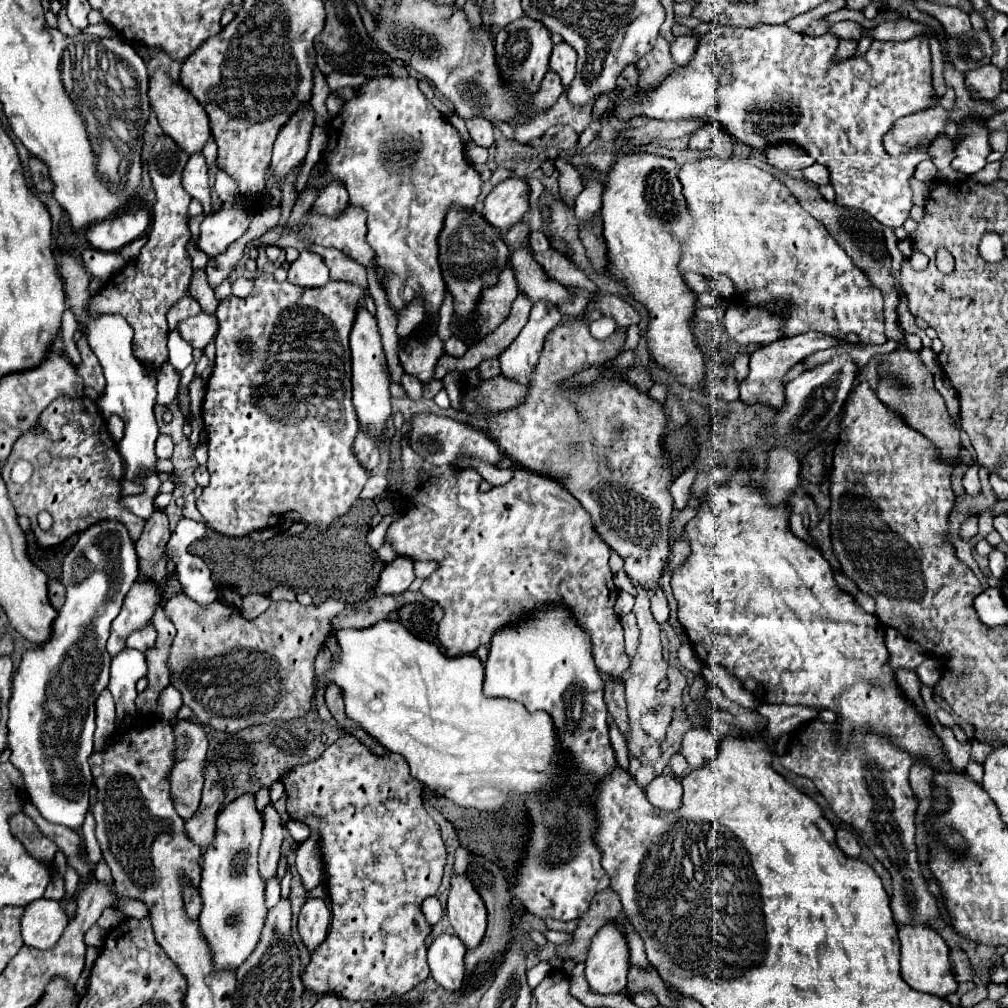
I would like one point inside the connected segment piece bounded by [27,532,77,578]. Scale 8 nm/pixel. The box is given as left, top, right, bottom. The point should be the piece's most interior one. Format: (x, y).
(49, 560)

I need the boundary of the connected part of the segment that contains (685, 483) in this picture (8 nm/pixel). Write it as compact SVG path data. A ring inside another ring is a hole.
M689 466L685 468L685 472L673 482L671 486L671 496L675 500L675 508L681 510L687 506L687 500L689 500L689 488L691 484L695 482L695 476L697 476L697 468L695 466Z

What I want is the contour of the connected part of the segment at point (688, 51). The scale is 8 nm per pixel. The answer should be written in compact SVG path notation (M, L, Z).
M689 34L689 36L677 36L671 42L671 56L679 66L687 66L689 60L693 60L695 56L695 48L697 48L699 36L697 34Z

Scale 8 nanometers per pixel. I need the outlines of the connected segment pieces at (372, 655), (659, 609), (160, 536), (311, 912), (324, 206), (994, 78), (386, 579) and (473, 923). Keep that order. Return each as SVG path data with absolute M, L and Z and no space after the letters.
M383 620L381 624L375 624L365 630L339 630L337 632L337 642L341 646L341 654L337 656L337 664L331 662L329 668L329 680L335 682L343 690L345 698L345 710L347 716L355 722L359 722L371 736L375 736L389 752L399 752L405 756L411 768L411 776L419 782L423 782L427 788L439 792L445 798L451 798L455 804L463 808L475 808L479 812L497 812L501 808L509 806L509 796L517 794L531 794L531 792L547 792L553 786L561 782L561 768L557 766L557 742L555 742L555 728L551 724L551 716L547 712L533 712L529 714L523 704L505 700L505 698L487 698L481 692L483 686L483 664L479 662L477 656L457 656L457 658L447 658L435 644L429 644L425 640L415 638L407 628L399 622Z
M661 588L653 590L653 594L651 594L651 610L653 610L653 616L659 624L669 622L669 606L667 606L667 598Z
M155 510L151 518L145 522L145 528L137 540L139 554L139 572L141 576L151 576L157 582L165 576L165 560L163 560L163 544L169 540L169 520L163 510Z
M309 898L299 912L299 934L309 950L315 950L327 936L331 912L321 898Z
M329 180L327 186L319 190L319 198L315 200L315 208L327 216L339 214L347 204L349 204L347 190L337 180Z
M985 64L979 66L965 76L965 84L969 90L977 90L979 98L983 100L993 100L1001 92L1001 80L1003 80L1003 70L995 68L995 64Z
M395 558L379 576L379 594L401 594L415 580L413 562L409 558Z
M451 876L451 892L445 912L465 948L475 950L485 936L487 910L481 896L465 876Z

